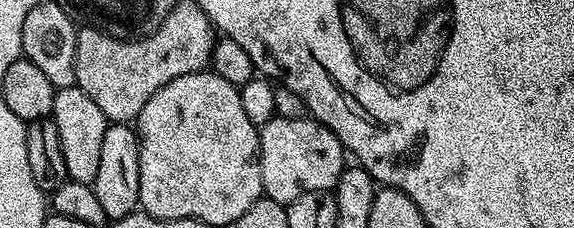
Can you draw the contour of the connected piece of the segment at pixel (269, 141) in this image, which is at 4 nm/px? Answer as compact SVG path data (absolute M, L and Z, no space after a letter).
M310 116L301 120L271 118L259 130L258 155L264 195L284 204L297 200L305 192L334 191L345 169L343 145L333 131Z

